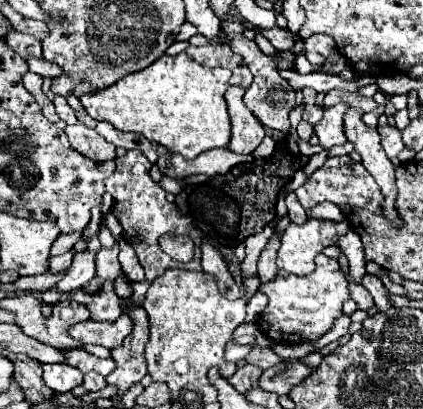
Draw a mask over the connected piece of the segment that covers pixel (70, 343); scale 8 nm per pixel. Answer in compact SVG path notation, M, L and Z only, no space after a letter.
M30 292L18 294L16 324L26 336L32 336L54 348L76 348L80 342L68 336L68 328L90 317L90 310L86 310L86 306L64 298L62 302L54 304L54 312L50 318L42 318L38 296Z

